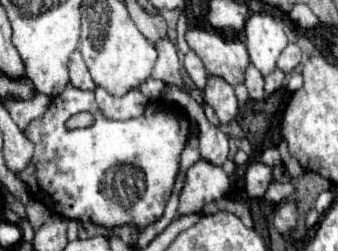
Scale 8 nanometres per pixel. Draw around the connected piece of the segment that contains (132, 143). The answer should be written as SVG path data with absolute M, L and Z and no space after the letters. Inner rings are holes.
M67 83L65 91L51 99L47 113L29 123L29 127L25 129L25 137L31 139L35 145L35 155L33 155L35 167L39 171L51 173L51 179L55 183L55 191L51 195L53 199L51 209L57 215L83 223L91 221L103 227L131 225L143 231L147 225L161 219L165 205L171 197L173 183L179 171L181 151L189 137L189 119L185 117L185 113L173 111L167 105L151 103L147 107L147 113L141 117L127 121L113 121L101 113L101 109L95 103L93 91L83 91ZM79 111L91 113L95 117L95 123L85 129L67 129L65 121Z

